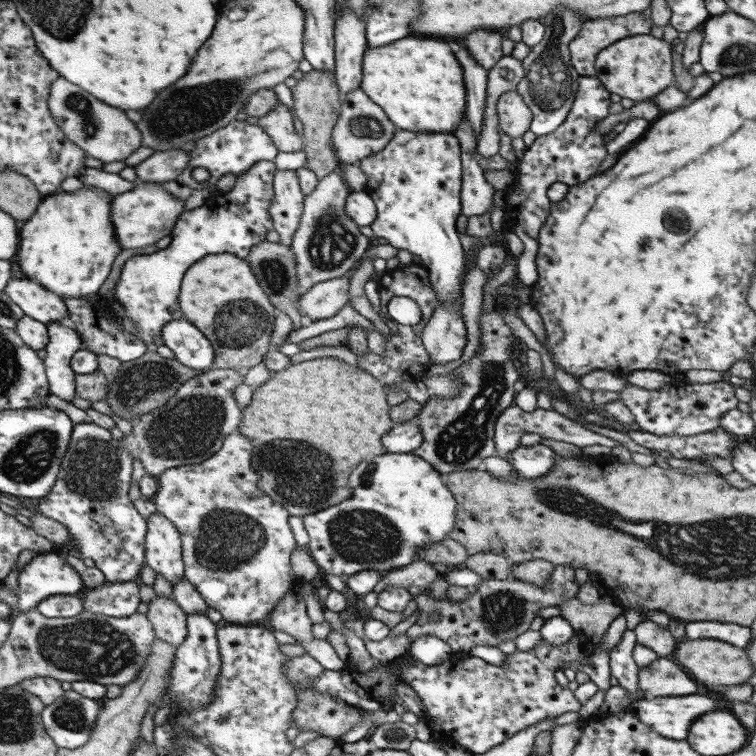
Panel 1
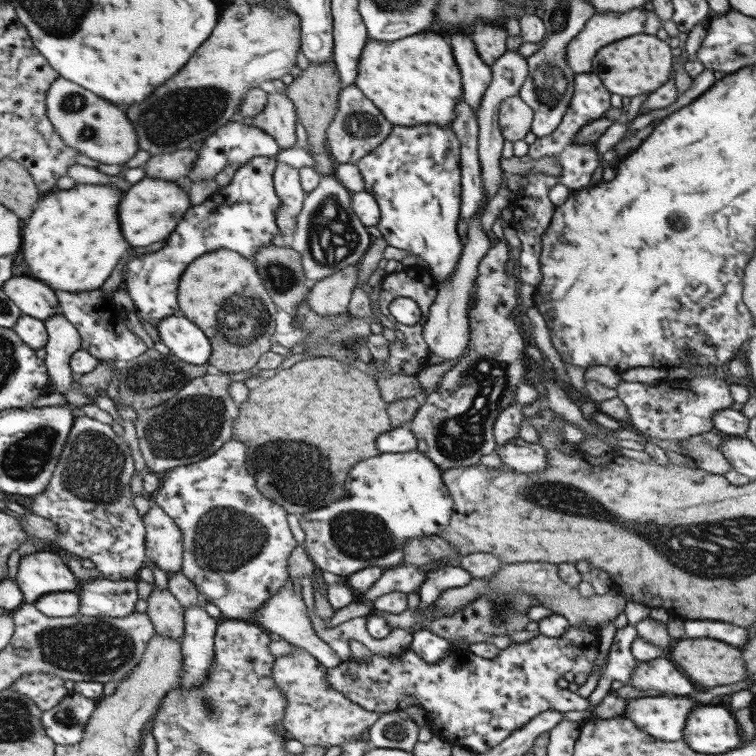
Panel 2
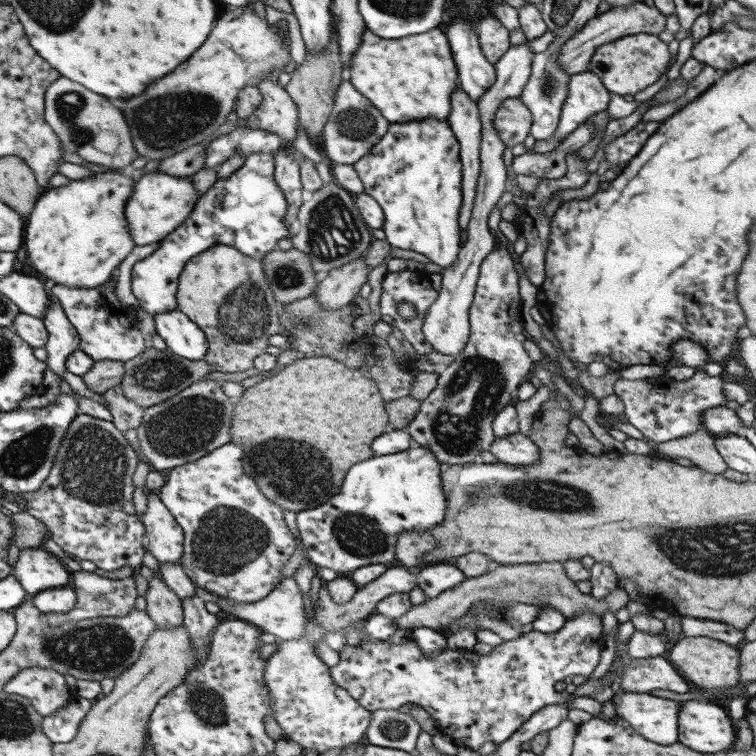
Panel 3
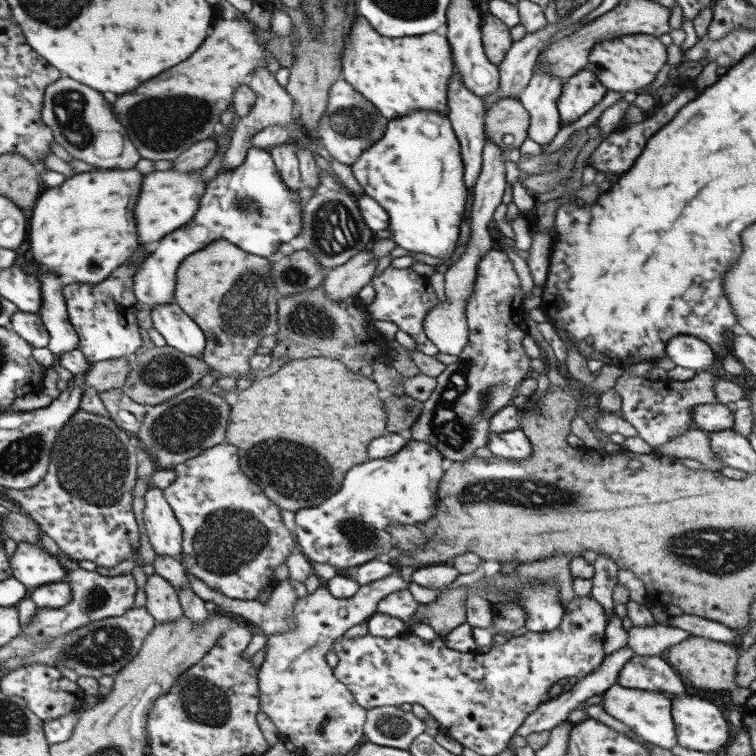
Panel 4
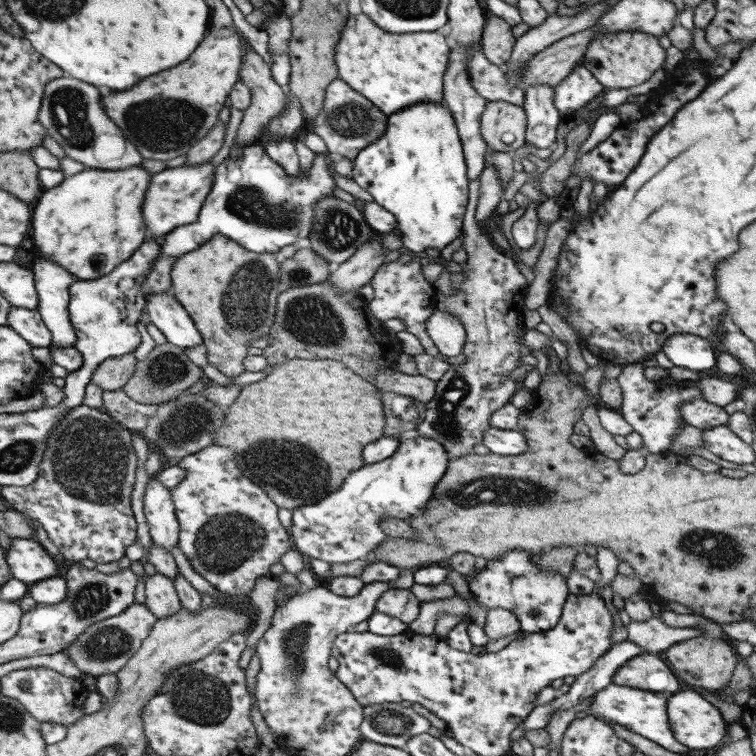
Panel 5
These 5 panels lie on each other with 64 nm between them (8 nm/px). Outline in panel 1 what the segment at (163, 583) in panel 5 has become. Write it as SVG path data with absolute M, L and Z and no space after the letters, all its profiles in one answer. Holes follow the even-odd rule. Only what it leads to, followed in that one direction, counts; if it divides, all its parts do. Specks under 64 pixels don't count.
M155 596L144 614L151 623L157 639L176 648L186 635L186 614L172 598Z

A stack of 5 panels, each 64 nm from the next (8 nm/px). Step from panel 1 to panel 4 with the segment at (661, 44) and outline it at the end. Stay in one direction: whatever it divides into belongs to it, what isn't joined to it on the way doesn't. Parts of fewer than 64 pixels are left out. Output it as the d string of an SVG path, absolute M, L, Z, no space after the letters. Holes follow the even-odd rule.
M643 34L623 35L592 46L587 55L585 69L591 71L607 91L623 94L648 86L662 72L662 66L666 65L665 56L665 47L657 37Z

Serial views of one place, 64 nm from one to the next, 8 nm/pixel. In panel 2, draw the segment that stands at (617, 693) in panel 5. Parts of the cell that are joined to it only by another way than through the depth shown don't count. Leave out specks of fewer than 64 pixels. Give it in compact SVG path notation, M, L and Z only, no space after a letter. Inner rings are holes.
M657 695L654 697L644 696L625 699L623 715L626 716L637 729L647 733L649 737L663 740L665 742L675 742L683 737L683 725L685 717L691 708L697 705L707 705L697 703L694 699L681 696Z

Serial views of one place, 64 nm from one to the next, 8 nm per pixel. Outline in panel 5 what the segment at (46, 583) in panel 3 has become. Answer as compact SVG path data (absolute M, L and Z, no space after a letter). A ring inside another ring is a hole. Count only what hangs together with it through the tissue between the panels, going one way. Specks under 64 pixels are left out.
M12 538L4 549L4 559L12 576L27 586L59 574L51 556L31 538Z

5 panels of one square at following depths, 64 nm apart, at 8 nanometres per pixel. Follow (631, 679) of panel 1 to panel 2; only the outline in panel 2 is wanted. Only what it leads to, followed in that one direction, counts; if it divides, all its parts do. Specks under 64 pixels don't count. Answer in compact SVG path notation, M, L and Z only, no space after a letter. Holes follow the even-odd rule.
M628 624L615 631L608 650L607 666L587 698L590 706L588 711L591 712L594 706L597 706L597 703L602 700L612 686L628 685L635 664L633 655L630 653L630 646L635 637L636 630Z

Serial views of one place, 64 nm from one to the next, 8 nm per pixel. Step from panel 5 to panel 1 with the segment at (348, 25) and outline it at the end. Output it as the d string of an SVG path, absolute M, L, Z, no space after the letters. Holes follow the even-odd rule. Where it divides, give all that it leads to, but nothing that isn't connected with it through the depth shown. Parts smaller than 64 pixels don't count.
M407 36L393 44L366 48L358 88L383 110L397 129L452 134L466 114L466 88L461 76L461 66L447 44L433 38Z

